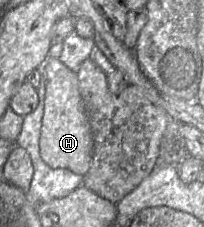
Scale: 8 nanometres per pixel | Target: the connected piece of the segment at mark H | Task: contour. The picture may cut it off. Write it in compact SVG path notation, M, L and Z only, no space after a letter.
M47 57L43 76L45 97L39 139L41 158L53 169L64 168L75 174L85 175L92 163L94 141L79 92L77 73L69 69L59 58Z

